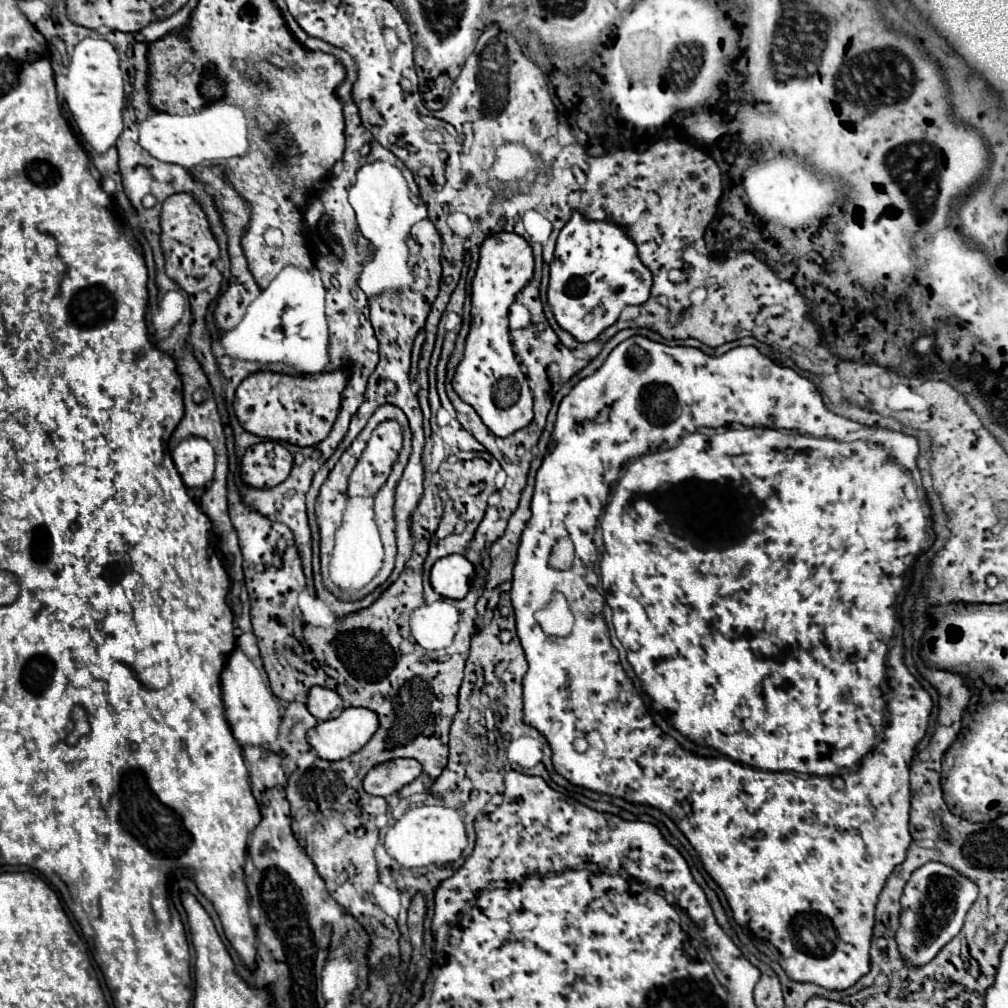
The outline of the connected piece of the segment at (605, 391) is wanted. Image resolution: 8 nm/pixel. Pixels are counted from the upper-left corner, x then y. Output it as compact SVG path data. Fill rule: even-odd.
M634 335L634 337L626 339L626 341L622 341L618 347L614 347L612 353L608 355L608 359L604 361L604 365L602 365L600 369L596 369L592 375L580 379L580 381L572 387L572 391L560 401L558 417L556 417L556 425L554 425L554 431L552 431L552 437L550 437L550 443L548 443L548 453L546 453L544 461L542 461L542 465L540 465L540 469L538 469L538 473L536 473L536 493L532 495L532 505L530 505L532 517L530 517L530 521L526 523L524 533L522 533L522 537L520 537L520 547L518 547L516 565L514 565L512 591L510 591L510 599L512 599L512 607L514 607L516 631L518 631L518 637L520 637L522 649L524 649L526 659L528 659L528 673L524 675L522 681L523 720L526 724L536 727L536 729L546 737L546 741L548 741L548 745L550 745L550 749L552 749L552 763L554 763L554 769L558 769L558 773L564 775L564 777L566 777L570 783L574 783L574 785L580 785L580 787L586 787L586 789L592 789L592 791L598 791L598 793L608 793L608 795L614 795L614 797L626 799L626 801L636 803L636 805L650 805L650 807L660 809L662 813L666 813L666 815L678 825L678 829L684 833L684 837L690 841L690 845L696 849L696 853L700 855L700 859L702 859L704 869L708 871L708 875L710 875L710 877L718 883L718 887L724 891L726 901L728 901L728 905L732 907L734 921L736 921L738 925L750 929L750 939L752 939L752 943L754 943L754 945L756 945L766 957L770 957L772 961L780 963L782 969L788 973L788 977L790 977L792 981L810 981L810 983L816 983L816 985L820 985L820 987L836 989L836 991L842 991L842 989L852 987L862 975L866 975L866 973L870 971L870 941L872 941L872 931L874 931L874 907L876 907L878 895L880 895L880 891L882 891L882 887L884 887L888 875L894 871L896 865L900 865L900 863L906 859L906 849L908 849L908 845L912 843L910 825L908 825L908 811L910 811L910 763L912 763L912 757L914 757L914 753L916 753L916 745L918 745L918 743L922 741L922 737L926 735L926 729L928 729L928 717L930 717L932 707L934 707L930 693L928 693L928 691L926 691L926 689L924 689L924 687L912 677L912 673L908 671L908 667L906 667L906 663L904 663L904 643L902 643L902 640L904 639L898 612L896 612L897 607L895 605L896 595L902 590L902 587L904 589L908 584L908 579L906 577L902 579L902 575L908 573L912 567L914 567L918 555L920 555L922 551L928 549L928 541L930 541L930 533L932 533L932 527L930 527L930 523L932 523L932 519L930 519L930 511L924 507L922 495L920 495L920 491L918 491L918 489L922 487L920 471L918 471L918 465L916 465L916 459L918 459L918 455L920 455L920 447L918 447L916 437L912 437L912 435L904 435L904 433L900 433L900 431L894 431L894 433L890 433L890 431L882 431L882 433L878 433L876 437L872 437L872 441L876 441L876 443L880 443L882 447L888 447L892 453L896 453L896 459L898 459L898 463L896 463L896 461L894 461L894 459L892 459L882 447L878 447L878 445L874 445L874 443L866 443L866 441L838 443L838 441L842 441L842 439L846 437L846 433L856 431L856 429L860 429L858 423L854 423L854 421L850 421L850 419L846 419L846 417L840 417L840 415L836 415L836 413L832 413L832 411L826 409L820 391L816 389L816 385L814 385L810 379L802 377L802 375L796 373L792 367L778 365L776 361L768 359L764 353L760 353L760 351L758 351L756 347L752 347L752 345L750 345L750 347L734 347L734 349L730 349L728 353L724 353L724 355L720 355L720 357L712 357L712 355L702 353L702 351L696 349L696 347L680 347L680 345L670 347L670 345L666 345L666 343L658 343L658 341L652 341L652 339L648 339L648 337ZM730 423L742 423L742 425L766 425L766 427L728 429L728 431L724 431L724 433L716 433L716 435L712 435L712 437L708 437L708 435L696 431L698 427L716 427L716 425L730 425ZM780 429L794 429L794 431L800 431L800 433L806 433L806 435L800 435L800 433L782 433ZM626 461L630 461L630 463L622 469L622 477L618 479L618 469L620 469L620 465L626 463ZM900 463L902 463L912 475L910 475ZM614 483L616 483L616 487L614 487L612 499L610 499L610 503L606 505L604 515L602 515L602 519L600 519L602 541L604 541L604 551L602 551L602 561L600 561L600 577L602 577L602 589L604 589L606 603L608 603L608 607L612 609L612 625L614 625L616 637L620 639L620 643L624 645L626 651L632 651L632 653L626 653L626 657L628 657L628 661L632 663L634 673L636 673L636 677L638 677L640 683L642 683L642 691L650 697L650 701L652 701L652 709L658 711L658 713L670 723L670 727L676 729L682 737L686 737L688 741L692 741L692 743L698 745L698 747L708 747L708 749L720 753L718 757L712 757L712 755L710 755L710 757L698 757L696 753L690 753L690 751L686 751L686 749L680 749L680 745L676 743L676 739L672 739L670 735L664 735L662 729L658 729L658 727L654 725L654 721L650 719L650 715L648 715L648 711L646 711L646 705L642 703L640 693L636 691L633 679L628 679L628 677L626 677L624 669L618 665L618 653L616 653L616 649L610 645L609 632L608 629L604 627L604 619L602 619L604 597L598 593L598 583L600 583L600 579L598 579L598 575L596 575L594 569L592 569L592 567L598 563L598 551L596 551L596 547L594 547L594 543L592 543L592 537L594 537L594 531L596 531L598 515L600 515L600 511L602 511L602 501L608 499L608 493L610 493L610 489L612 489ZM562 537L570 537L570 539L574 541L574 565L572 565L568 571L558 571L558 569L552 569L552 567L548 565L550 551L552 551L552 547L556 545L556 541L562 539ZM554 593L562 593L562 595L568 599L568 603L570 603L570 607L572 607L572 611L574 611L574 615L576 615L574 631L572 631L572 635L566 637L566 639L546 637L546 635L542 633L540 625L536 623L536 619L532 617L538 609L544 609L546 605L550 605ZM680 605L694 609L694 617L692 617L690 613L684 615L684 617L680 617ZM576 737L586 737L586 739L588 739L588 743L590 743L588 751L584 751L584 753L576 753L576 751L572 749L572 741L574 741ZM760 769L794 771L794 773L770 773L770 771L760 771ZM840 769L852 769L852 771L844 771L844 773L842 773L842 779L844 779L844 783L846 783L844 789L836 789L836 787L832 787L832 779L830 779L830 775L836 775ZM796 773L806 773L806 775L812 775L812 777L802 779L802 777L796 775Z

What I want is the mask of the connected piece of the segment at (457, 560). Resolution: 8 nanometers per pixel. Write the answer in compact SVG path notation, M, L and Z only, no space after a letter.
M464 555L442 557L430 573L432 589L446 599L464 599L474 577L472 563Z

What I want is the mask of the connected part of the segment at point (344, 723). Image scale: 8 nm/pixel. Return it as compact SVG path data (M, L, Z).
M348 707L340 717L320 721L308 731L308 743L320 759L340 761L360 751L378 731L380 721L374 711L364 707Z

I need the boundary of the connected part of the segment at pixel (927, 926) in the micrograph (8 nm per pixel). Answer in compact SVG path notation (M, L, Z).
M930 861L918 867L908 879L900 905L900 929L896 933L896 943L908 965L924 965L936 957L936 953L960 933L964 917L978 897L974 881L968 881L960 871L944 865L940 861Z

